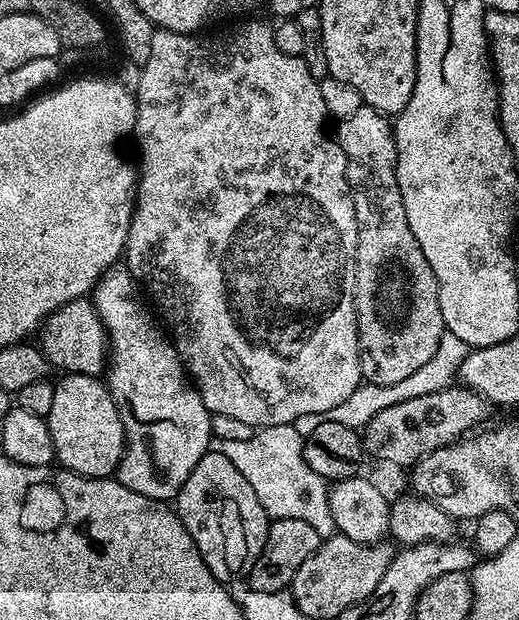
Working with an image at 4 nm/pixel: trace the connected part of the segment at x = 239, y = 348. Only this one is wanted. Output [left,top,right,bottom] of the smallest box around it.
[123,19,363,429]

